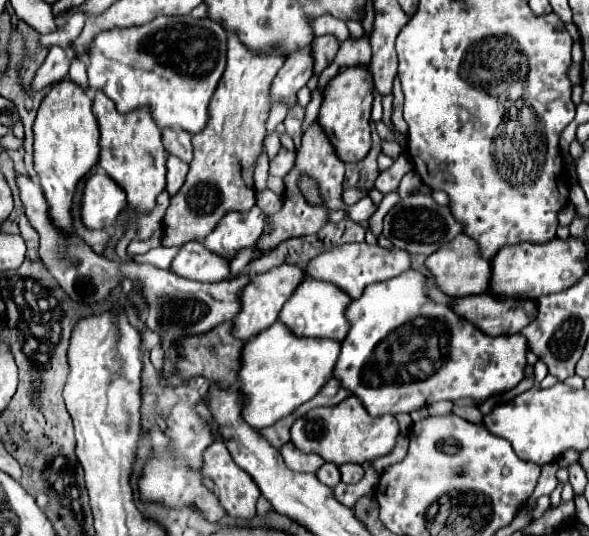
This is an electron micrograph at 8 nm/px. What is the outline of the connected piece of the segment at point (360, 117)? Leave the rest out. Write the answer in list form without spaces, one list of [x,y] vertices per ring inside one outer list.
[[[348,66],[344,68],[330,86],[326,86],[326,94],[318,112],[318,120],[326,130],[330,142],[336,148],[336,154],[344,162],[358,162],[362,160],[370,146],[370,110],[374,102],[374,80],[368,66]]]

